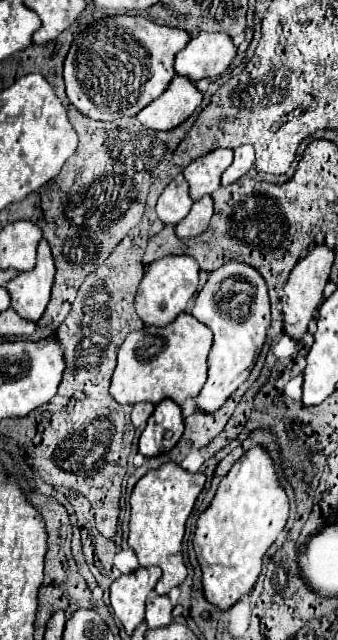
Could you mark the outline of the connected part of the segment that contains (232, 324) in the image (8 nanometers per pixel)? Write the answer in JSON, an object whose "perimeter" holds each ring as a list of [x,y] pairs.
{"perimeter":[[[232,260],[210,274],[194,304],[196,306],[192,306],[188,314],[206,324],[214,334],[212,350],[208,354],[208,380],[196,396],[196,410],[212,414],[222,408],[230,394],[250,376],[252,366],[262,350],[266,332],[270,328],[268,288],[254,268]]]}

